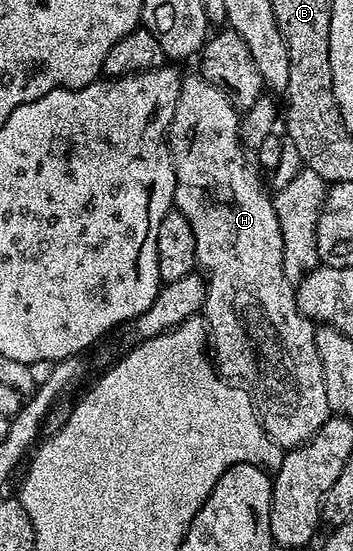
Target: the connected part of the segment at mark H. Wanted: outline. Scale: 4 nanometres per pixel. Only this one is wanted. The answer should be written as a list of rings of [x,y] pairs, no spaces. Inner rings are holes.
[[[199,72],[185,73],[181,77],[178,108],[174,108],[174,120],[168,129],[168,148],[172,152],[172,163],[176,169],[174,206],[175,209],[182,212],[182,216],[186,216],[186,220],[190,220],[190,228],[194,228],[196,265],[206,275],[207,286],[202,317],[204,325],[208,328],[214,365],[221,375],[231,376],[233,379],[239,380],[244,389],[251,394],[252,402],[256,405],[256,412],[260,416],[260,423],[263,424],[264,431],[280,446],[295,448],[312,439],[322,428],[322,424],[326,424],[326,420],[330,416],[328,401],[326,400],[326,380],[322,380],[322,360],[318,356],[318,348],[314,344],[316,326],[312,319],[307,318],[298,308],[294,285],[284,275],[283,234],[282,228],[279,226],[278,216],[275,215],[273,195],[264,191],[264,186],[260,183],[260,174],[256,171],[255,164],[248,159],[249,151],[240,140],[240,120],[241,115],[232,107],[228,97],[210,80],[206,80],[203,74]]]

